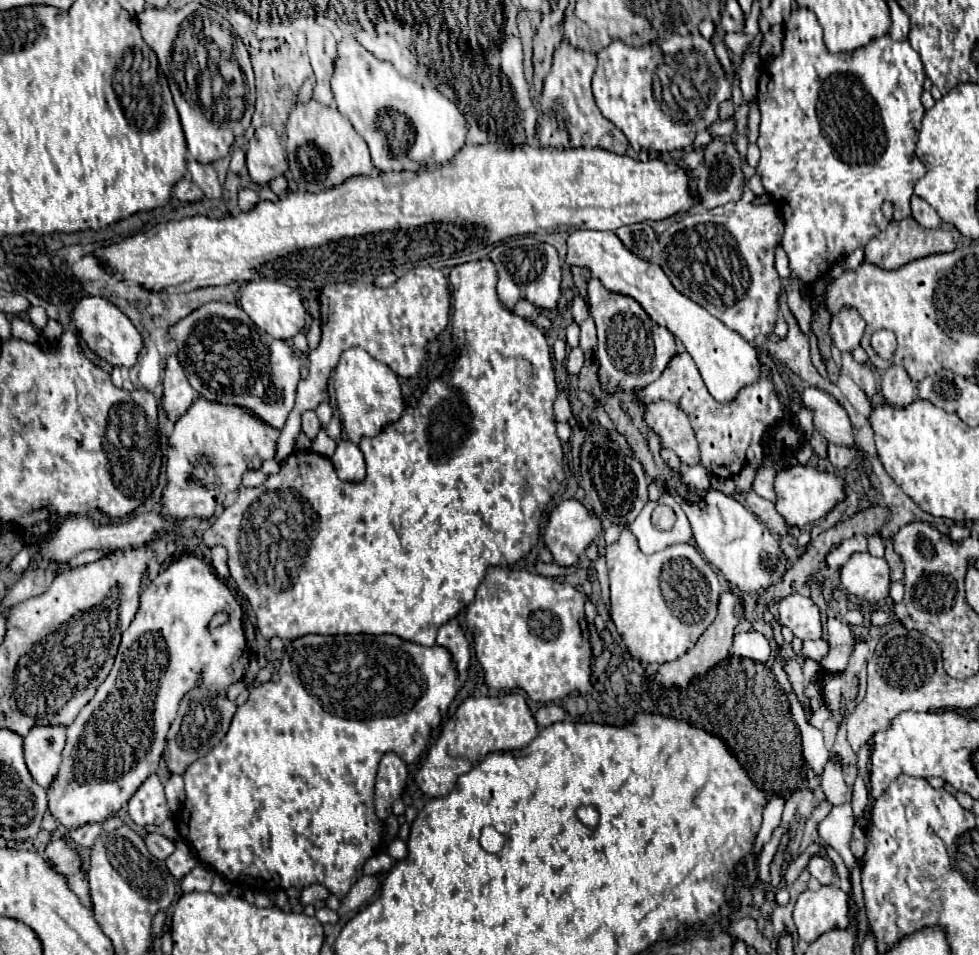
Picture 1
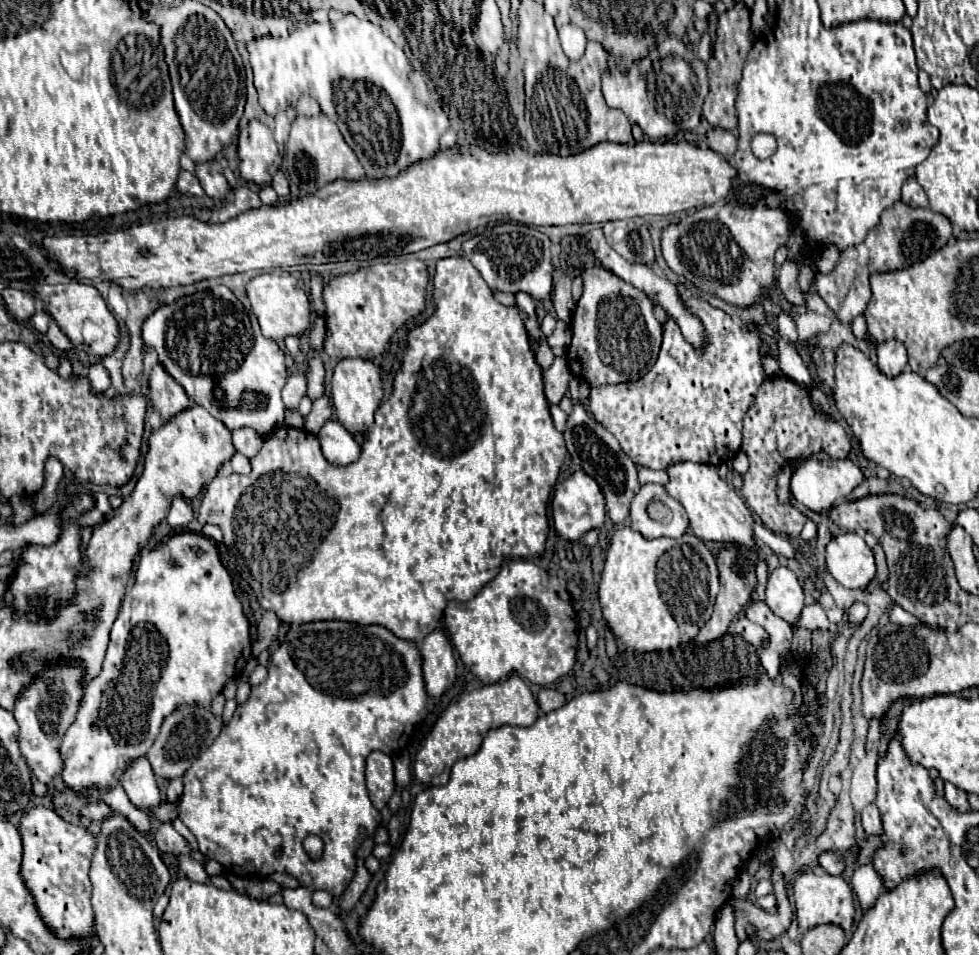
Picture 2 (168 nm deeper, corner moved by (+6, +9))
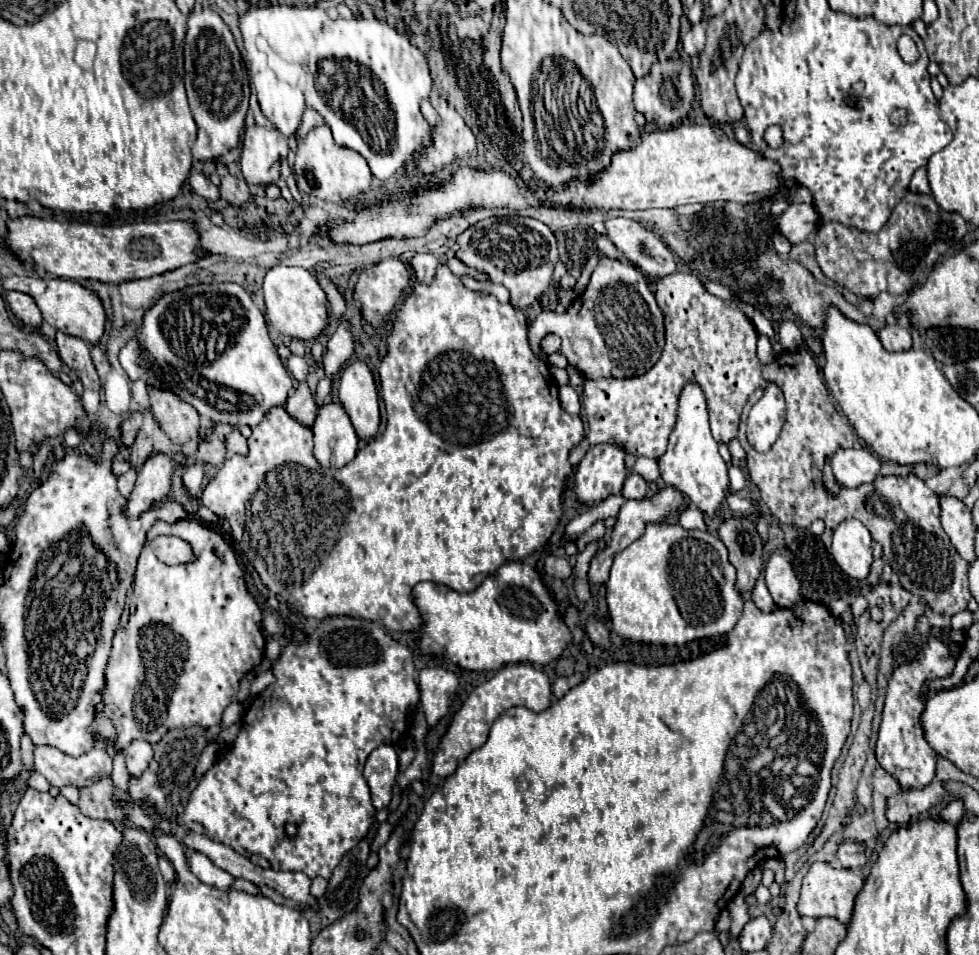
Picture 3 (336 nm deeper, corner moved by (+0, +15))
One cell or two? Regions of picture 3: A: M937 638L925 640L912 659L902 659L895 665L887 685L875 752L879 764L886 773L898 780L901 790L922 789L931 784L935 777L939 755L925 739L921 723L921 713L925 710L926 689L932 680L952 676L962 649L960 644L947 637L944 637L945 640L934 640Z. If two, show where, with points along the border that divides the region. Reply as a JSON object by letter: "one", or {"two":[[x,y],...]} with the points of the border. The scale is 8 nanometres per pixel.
{"A":"one"}

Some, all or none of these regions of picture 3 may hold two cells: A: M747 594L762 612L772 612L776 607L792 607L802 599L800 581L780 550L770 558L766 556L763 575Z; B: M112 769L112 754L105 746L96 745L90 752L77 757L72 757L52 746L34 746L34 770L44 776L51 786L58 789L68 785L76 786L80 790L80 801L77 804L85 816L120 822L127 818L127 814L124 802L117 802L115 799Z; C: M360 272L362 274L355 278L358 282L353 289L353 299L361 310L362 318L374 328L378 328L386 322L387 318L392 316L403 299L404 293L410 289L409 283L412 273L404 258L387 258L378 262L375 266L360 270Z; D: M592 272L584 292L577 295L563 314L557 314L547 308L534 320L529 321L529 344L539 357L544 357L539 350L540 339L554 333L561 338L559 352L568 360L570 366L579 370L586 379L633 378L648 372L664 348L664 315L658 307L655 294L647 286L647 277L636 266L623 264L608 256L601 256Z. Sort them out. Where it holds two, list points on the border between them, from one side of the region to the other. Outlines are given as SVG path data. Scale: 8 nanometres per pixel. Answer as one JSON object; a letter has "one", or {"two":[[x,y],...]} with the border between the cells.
{"A":{"two":[[763,575],[769,595],[777,606]]},"B":{"two":[[110,775],[101,776],[87,785],[78,788]]},"C":"one","D":"one"}

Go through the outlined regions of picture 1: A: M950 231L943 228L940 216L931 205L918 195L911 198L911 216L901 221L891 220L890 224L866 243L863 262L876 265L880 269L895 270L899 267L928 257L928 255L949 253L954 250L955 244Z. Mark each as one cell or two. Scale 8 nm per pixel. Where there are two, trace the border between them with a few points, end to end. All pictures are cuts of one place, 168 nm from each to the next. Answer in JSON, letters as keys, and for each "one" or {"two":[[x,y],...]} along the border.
{"A":{"two":[[911,216],[924,227],[931,228],[942,225]]}}

